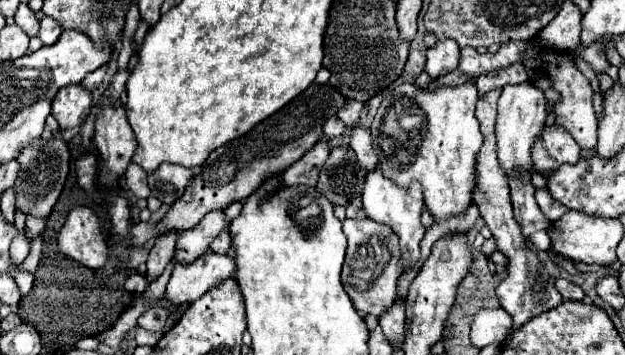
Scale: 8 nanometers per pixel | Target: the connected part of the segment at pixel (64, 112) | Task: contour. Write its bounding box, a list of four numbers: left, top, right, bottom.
[52,85,92,129]

